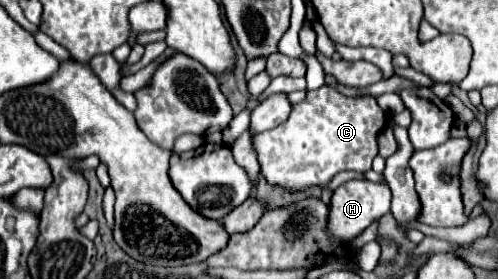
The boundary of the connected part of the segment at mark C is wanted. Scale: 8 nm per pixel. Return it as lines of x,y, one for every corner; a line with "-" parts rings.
323,85
315,91
307,91
307,97
291,107
289,119
285,123
281,123
277,129
269,129
265,133
255,135
251,141
257,153
257,161
261,165
261,173
267,183
289,191
303,191
309,187
325,187
341,171
369,171
371,161
377,155
377,135
385,125
387,119
383,109
371,107
371,99
345,97
329,85

